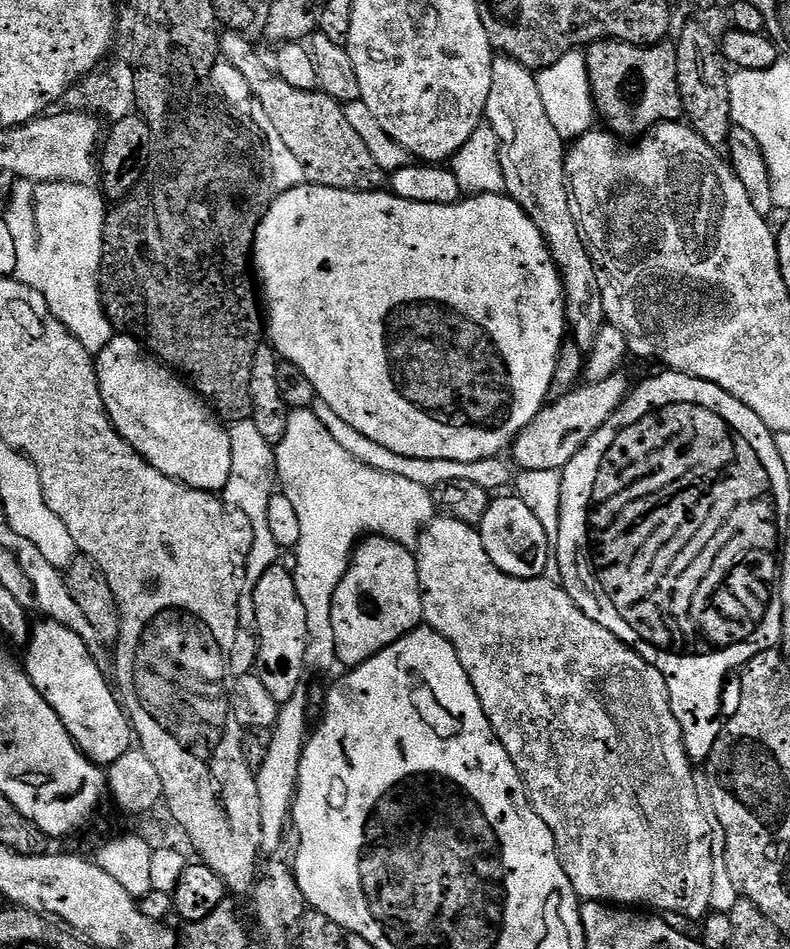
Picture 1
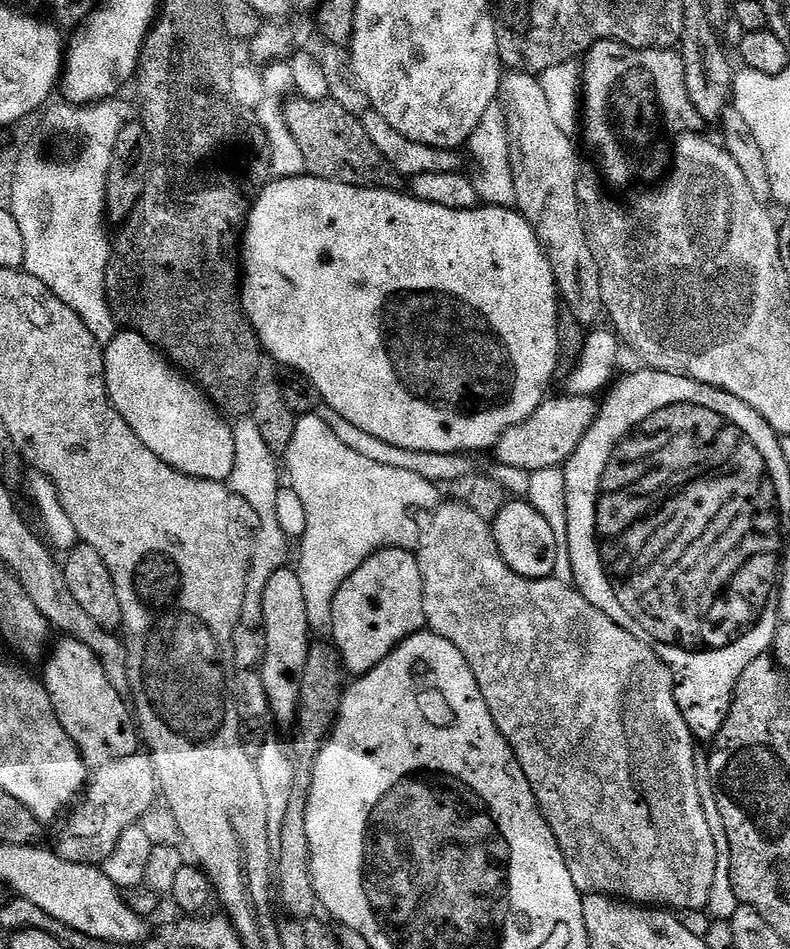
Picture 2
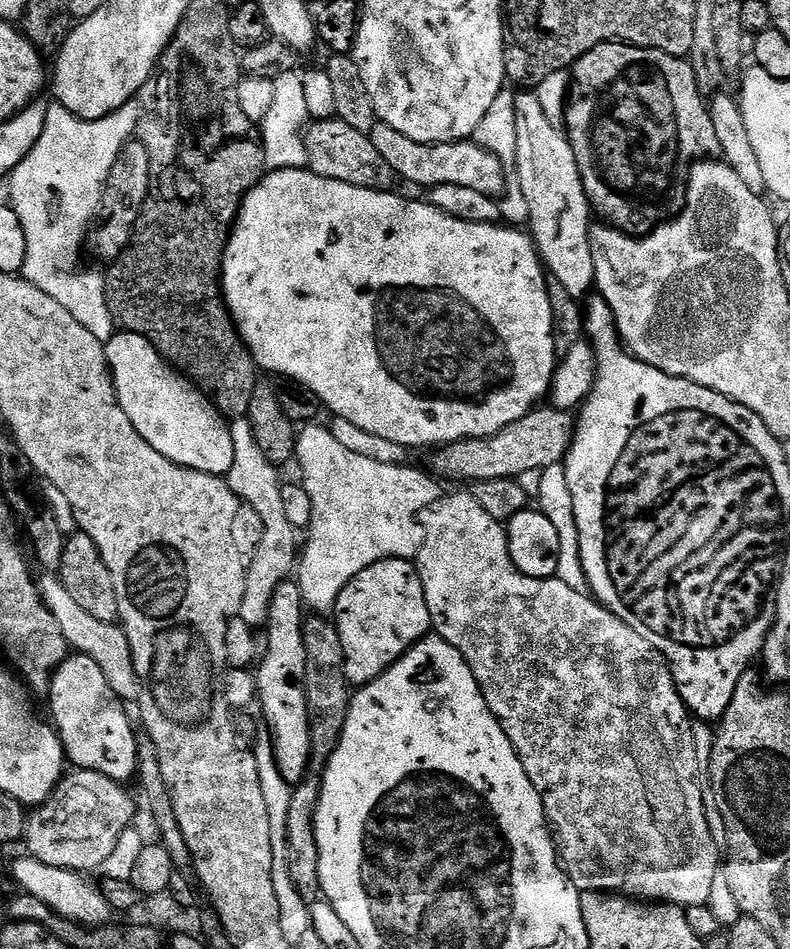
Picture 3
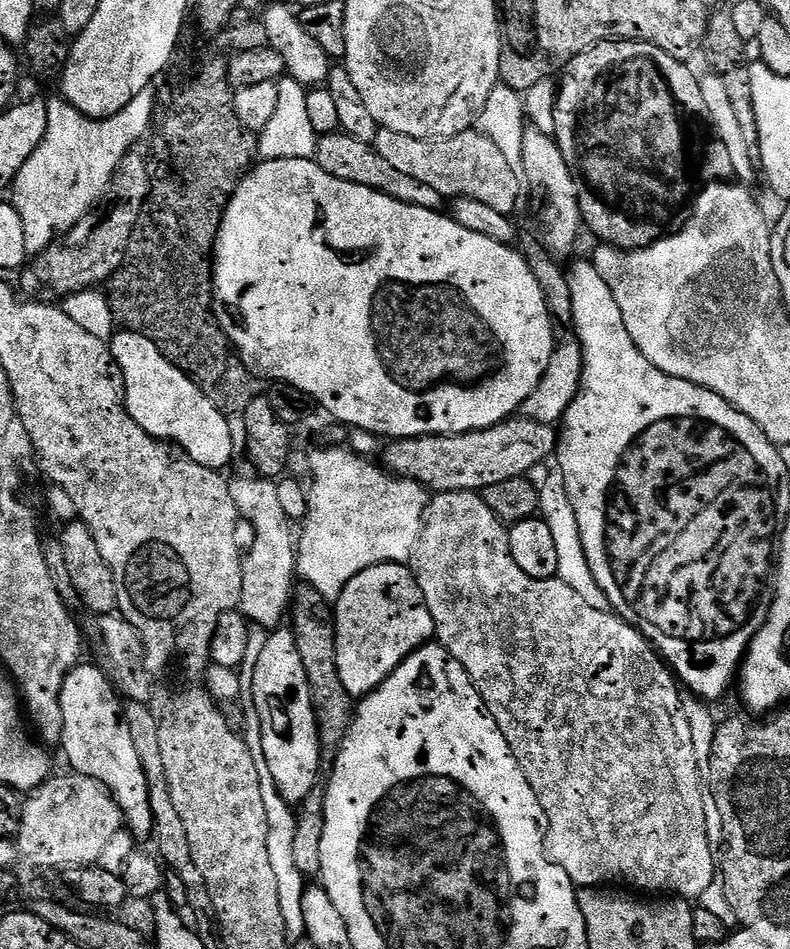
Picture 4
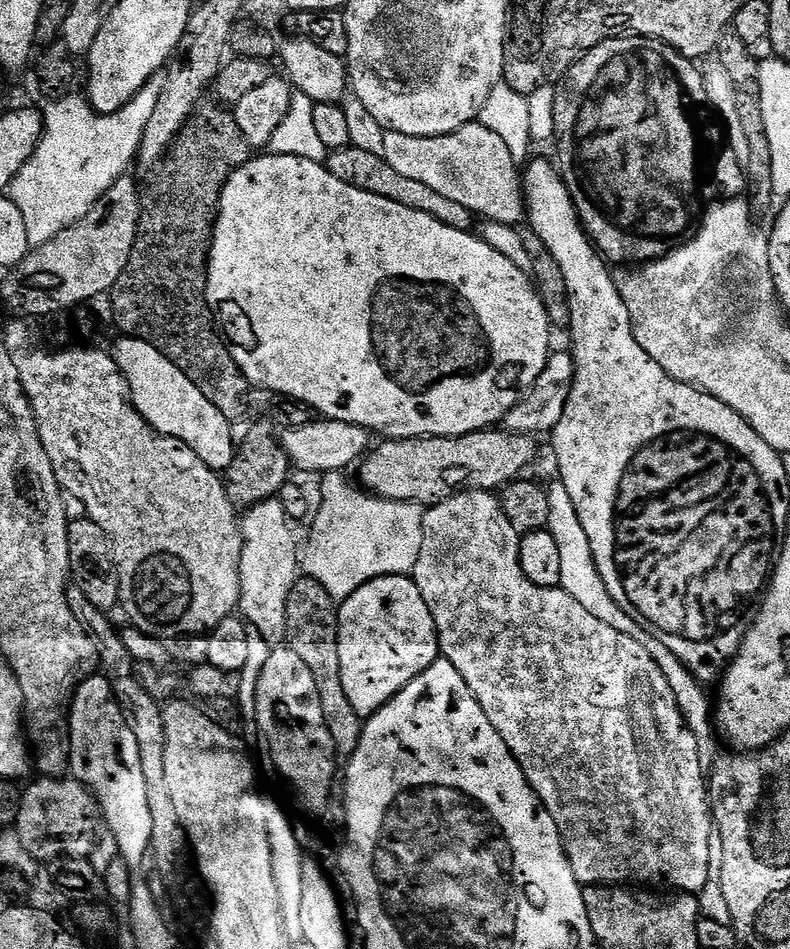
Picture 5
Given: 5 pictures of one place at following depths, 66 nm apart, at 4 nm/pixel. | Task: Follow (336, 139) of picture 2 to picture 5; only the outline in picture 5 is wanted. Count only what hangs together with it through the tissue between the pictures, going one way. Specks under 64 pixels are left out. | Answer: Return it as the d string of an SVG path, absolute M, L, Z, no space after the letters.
M351 146L338 148L329 155L326 167L330 174L334 174L334 178L342 178L342 182L350 186L358 186L358 190L366 190L370 194L390 198L390 202L398 202L398 206L410 206L410 210L430 214L430 218L438 218L438 222L446 226L454 226L454 230L466 232L473 227L471 224L474 216L466 210L466 206L461 206L459 202L453 202L451 198L430 190L430 186L422 182L398 174L398 170L394 170L394 166L390 166L390 162L386 162L383 156L369 154L366 150L358 150Z

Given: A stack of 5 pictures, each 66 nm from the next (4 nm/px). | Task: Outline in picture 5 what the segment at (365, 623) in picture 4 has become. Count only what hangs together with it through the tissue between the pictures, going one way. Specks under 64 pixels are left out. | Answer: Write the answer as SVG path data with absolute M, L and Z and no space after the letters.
M391 574L388 576L375 576L373 580L367 580L362 586L358 586L358 590L354 590L354 594L350 594L350 598L346 598L338 608L340 621L338 622L338 660L340 662L340 673L342 674L342 690L346 690L346 698L350 698L350 706L354 706L354 710L362 718L374 715L380 708L403 689L410 681L415 678L423 668L429 668L430 665L441 655L440 639L436 633L436 623L434 622L434 614L430 612L430 606L426 602L426 598L422 596L422 590L418 588L415 580L408 574Z

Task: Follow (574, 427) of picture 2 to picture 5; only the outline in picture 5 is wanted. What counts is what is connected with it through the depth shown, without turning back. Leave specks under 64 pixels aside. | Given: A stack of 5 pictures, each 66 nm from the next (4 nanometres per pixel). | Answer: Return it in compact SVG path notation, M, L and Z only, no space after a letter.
M493 426L461 436L384 438L379 442L377 448L375 445L359 461L359 483L384 499L431 506L468 485L481 491L493 491L523 477L524 468L530 467L536 456L537 441L526 434L509 432L503 426Z

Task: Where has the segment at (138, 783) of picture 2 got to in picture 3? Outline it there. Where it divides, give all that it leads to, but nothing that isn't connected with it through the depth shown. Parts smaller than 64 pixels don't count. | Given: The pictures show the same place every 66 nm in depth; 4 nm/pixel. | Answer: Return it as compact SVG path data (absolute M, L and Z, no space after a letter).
M72 770L60 781L60 785L52 791L46 803L39 805L36 812L26 820L27 855L38 862L46 862L46 866L58 866L62 870L92 874L92 871L103 869L107 856L113 852L118 838L122 838L122 830L133 827L136 816L136 800L127 792L125 785L119 780L110 778L94 770Z

